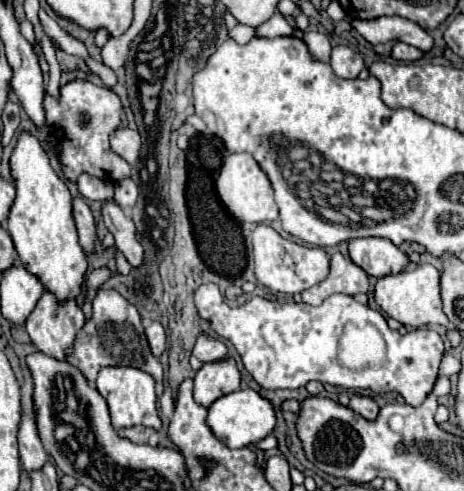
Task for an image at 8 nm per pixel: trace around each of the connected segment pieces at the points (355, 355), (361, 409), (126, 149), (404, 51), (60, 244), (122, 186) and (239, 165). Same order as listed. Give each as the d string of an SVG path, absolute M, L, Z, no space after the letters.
M203 284L195 292L195 306L203 320L209 322L221 338L229 340L239 352L243 366L265 390L275 388L301 388L311 380L323 384L341 386L347 390L373 390L373 392L399 392L407 404L419 406L433 390L437 380L437 368L443 358L443 340L437 332L419 328L407 334L399 334L387 326L385 316L379 310L355 302L347 294L333 294L319 306L305 302L271 302L261 296L253 296L243 306L229 306L217 284Z
M355 394L355 396L349 400L347 406L349 406L355 414L359 414L359 416L363 416L363 418L367 418L367 420L375 420L375 418L377 418L377 412L379 412L379 406L375 404L373 398L369 398L369 396L359 396L359 394Z
M117 128L113 132L113 136L109 136L111 142L111 150L115 154L119 154L121 158L125 158L129 164L133 164L139 158L139 150L141 150L141 136L137 130L131 128Z
M395 42L391 56L395 60L399 60L399 62L415 62L415 60L423 58L423 52L419 48L415 48L415 46L405 44L405 42Z
M21 130L9 160L9 168L17 194L7 216L7 230L15 242L21 262L35 276L39 276L45 288L55 292L59 300L77 298L85 280L87 258L77 240L71 194L65 182L51 168L49 156L33 132Z
M121 180L115 184L115 202L121 208L133 208L137 202L137 184L133 180Z
M229 154L223 160L223 166L219 170L215 186L217 186L219 198L223 200L223 204L229 208L229 212L235 218L239 218L243 222L255 222L255 224L273 222L279 218L271 182L263 174L263 170L259 168L259 164L253 160L251 154Z

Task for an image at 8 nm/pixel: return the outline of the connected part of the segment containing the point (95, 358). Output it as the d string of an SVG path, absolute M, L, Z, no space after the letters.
M97 290L97 296L93 298L91 320L87 320L81 332L77 332L73 350L67 354L65 360L83 370L91 386L95 386L97 372L105 366L133 366L151 374L157 382L163 380L163 368L149 350L139 312L115 290Z

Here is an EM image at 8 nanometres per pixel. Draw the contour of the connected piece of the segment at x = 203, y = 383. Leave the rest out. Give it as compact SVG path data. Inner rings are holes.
M227 358L223 362L203 364L203 368L195 376L195 402L209 408L213 400L239 390L239 370L235 366L233 358Z

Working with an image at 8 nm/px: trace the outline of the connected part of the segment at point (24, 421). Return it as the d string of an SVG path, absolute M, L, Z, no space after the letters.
M33 402L23 406L21 414L21 424L19 424L19 454L21 454L21 464L27 472L43 468L47 462L47 452L41 444L39 430L37 430L37 414L33 410Z

